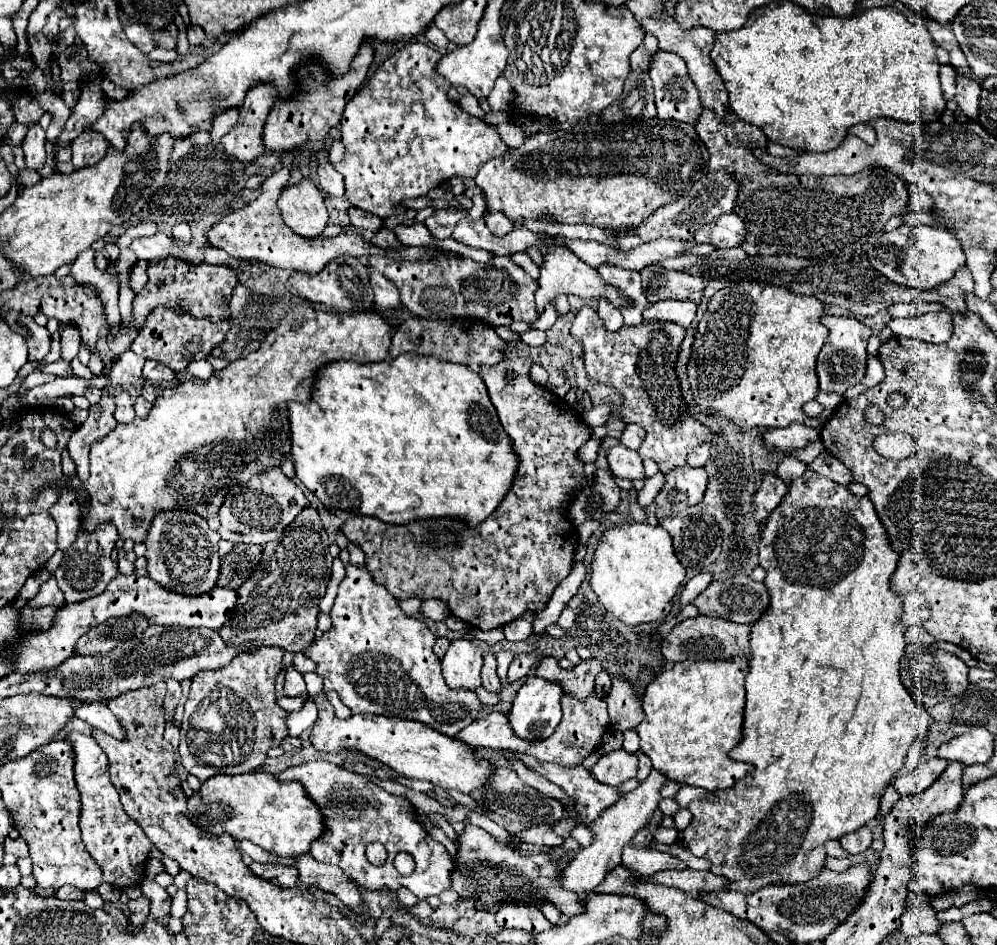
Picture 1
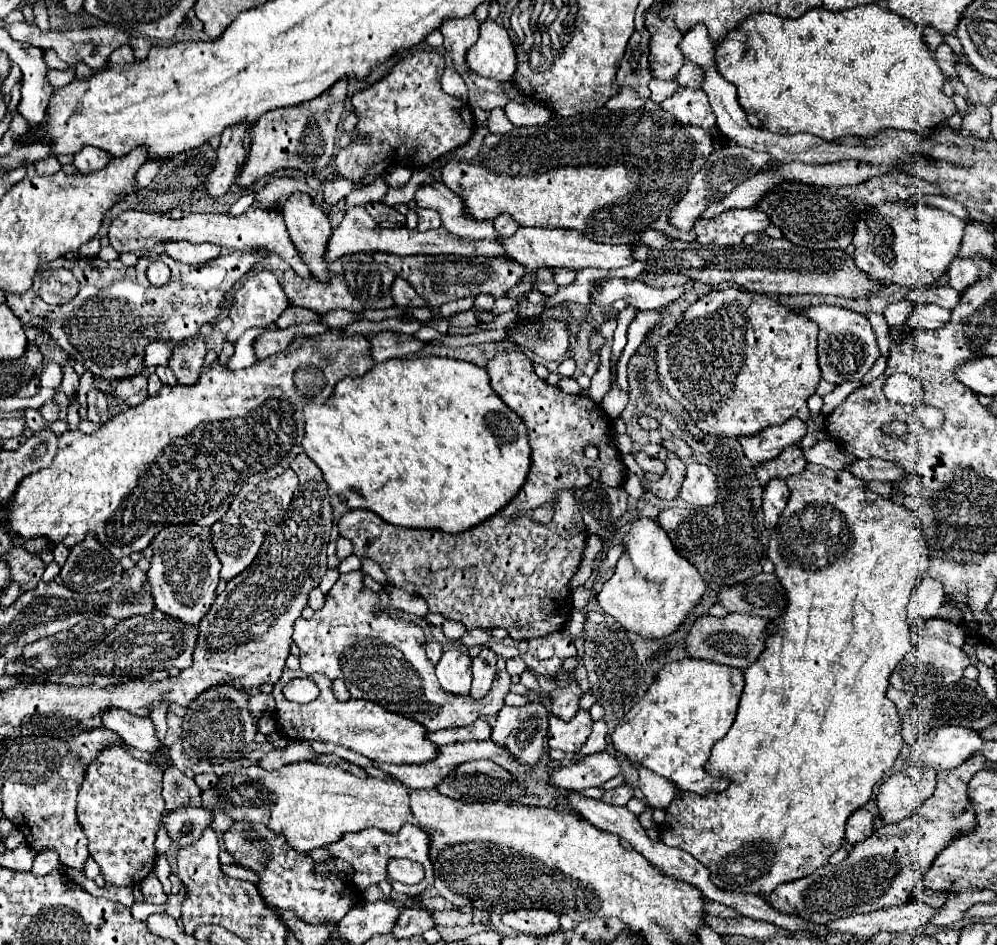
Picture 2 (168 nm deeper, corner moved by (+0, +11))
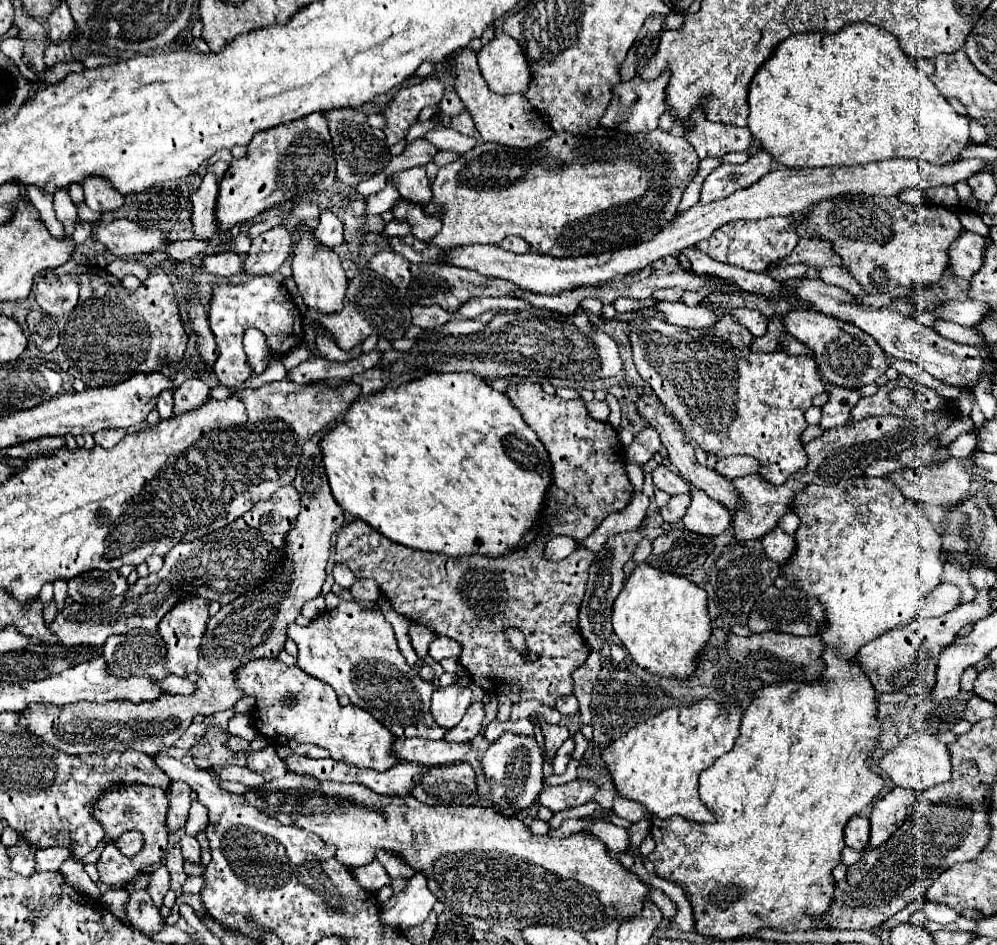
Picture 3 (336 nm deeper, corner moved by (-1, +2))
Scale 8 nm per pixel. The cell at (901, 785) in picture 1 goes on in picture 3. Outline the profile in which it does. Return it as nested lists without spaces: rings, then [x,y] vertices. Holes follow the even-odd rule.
[[[893,788],[889,794],[885,794],[871,812],[871,840],[869,846],[883,844],[897,828],[903,826],[903,820],[909,816],[911,806],[915,804],[917,794],[913,790]]]

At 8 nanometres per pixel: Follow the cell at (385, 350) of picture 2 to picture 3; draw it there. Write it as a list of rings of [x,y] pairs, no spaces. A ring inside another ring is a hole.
[[[373,350],[367,354],[361,354],[355,360],[349,362],[331,362],[325,358],[309,358],[291,372],[287,372],[287,378],[305,384],[305,382],[315,382],[315,380],[349,380],[355,374],[363,374],[365,370],[373,368],[379,362],[381,352]]]

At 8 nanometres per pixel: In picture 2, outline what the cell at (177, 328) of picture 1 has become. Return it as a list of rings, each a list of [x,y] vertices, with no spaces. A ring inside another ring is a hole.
[[[212,325],[200,329],[200,339],[190,345],[178,345],[170,359],[170,369],[174,371],[180,385],[194,385],[200,379],[200,369],[206,355],[206,337],[212,333]]]

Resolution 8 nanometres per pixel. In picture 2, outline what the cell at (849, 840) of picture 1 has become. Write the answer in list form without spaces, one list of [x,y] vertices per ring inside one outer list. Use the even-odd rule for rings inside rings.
[[[858,809],[848,817],[846,823],[846,841],[852,845],[868,839],[874,831],[874,815],[868,813],[866,809]]]

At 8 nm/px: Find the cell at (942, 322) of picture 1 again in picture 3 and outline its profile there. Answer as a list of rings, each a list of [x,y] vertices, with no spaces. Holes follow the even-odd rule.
[[[935,320],[933,330],[939,332],[941,336],[961,342],[961,344],[969,344],[969,346],[977,346],[981,342],[981,334],[975,328],[965,328],[959,326],[955,322],[947,322],[947,320]]]

